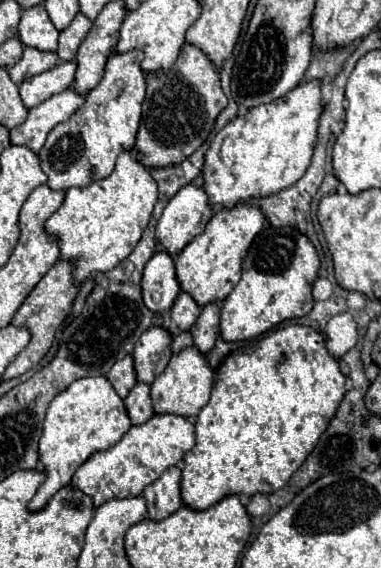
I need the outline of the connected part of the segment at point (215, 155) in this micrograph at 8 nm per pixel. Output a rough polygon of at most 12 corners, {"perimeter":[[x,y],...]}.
{"perimeter":[[320,82],[230,120],[204,154],[210,206],[294,186]]}

